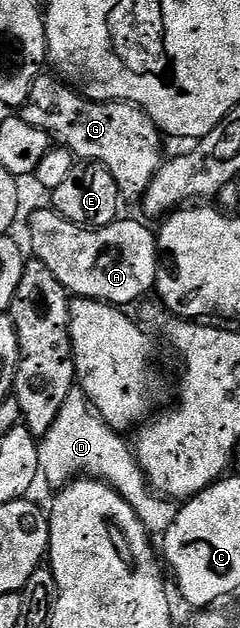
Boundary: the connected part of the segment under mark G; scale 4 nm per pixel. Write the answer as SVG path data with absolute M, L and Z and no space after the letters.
M41 76L34 80L30 96L22 107L26 124L45 130L63 149L71 150L77 159L105 166L114 176L116 186L125 199L143 199L154 176L166 161L165 139L159 128L133 103L94 102L59 77L51 77Z

